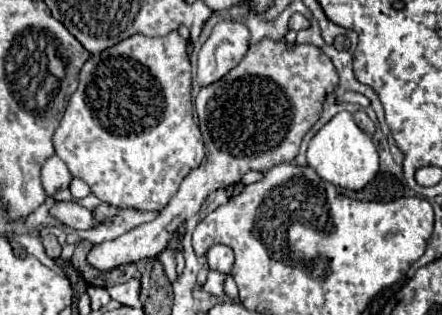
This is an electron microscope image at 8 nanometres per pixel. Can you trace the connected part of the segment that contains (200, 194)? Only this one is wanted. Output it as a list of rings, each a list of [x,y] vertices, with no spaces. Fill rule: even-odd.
[[[270,37],[252,43],[238,67],[220,81],[202,87],[194,99],[206,161],[186,175],[178,193],[152,223],[140,225],[114,241],[94,245],[88,253],[88,263],[98,271],[112,271],[120,265],[152,259],[166,249],[178,225],[200,211],[212,191],[238,183],[248,171],[266,173],[274,165],[292,163],[304,135],[320,119],[326,97],[336,87],[336,67],[318,47],[310,43],[288,45],[286,41],[274,41]]]

